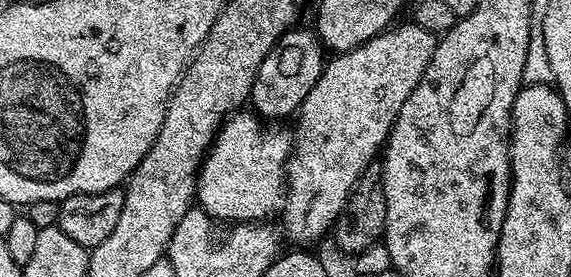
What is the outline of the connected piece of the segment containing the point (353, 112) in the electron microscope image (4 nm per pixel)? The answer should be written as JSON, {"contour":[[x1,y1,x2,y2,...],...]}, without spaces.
{"contour":[[413,20,407,22,406,26,394,25,382,30,361,46,331,57,333,59,330,62,328,59,319,80,315,80,315,88,307,92,301,109,297,111,297,130,295,129,293,152,289,155,287,169,283,174,287,185,283,190,283,209,279,214,290,240,297,242,293,244,313,242,332,231,337,217,345,209,345,201,349,199,355,180,359,180,361,173,370,169,382,153,407,96,415,92,415,84,419,84,427,64,431,64,439,41,438,35,417,26]]}

